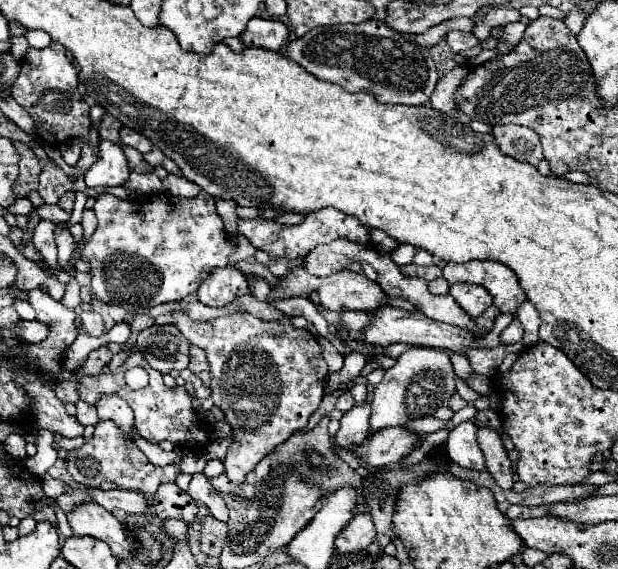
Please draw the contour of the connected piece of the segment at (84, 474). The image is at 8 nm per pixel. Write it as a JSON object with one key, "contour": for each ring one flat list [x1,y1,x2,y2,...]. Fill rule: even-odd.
{"contour":[[99,421,95,425,95,435,89,443,85,443,81,449,77,449,69,459,69,473,73,473,73,479,79,485,85,487,99,487,105,481,115,483,119,489,131,489,137,493,143,493,151,497,161,483,173,483,177,473,181,471,179,465,167,465,167,467,155,467,149,463,149,459,143,455,143,451,115,427,111,421],[77,459,77,467,75,467]]}

